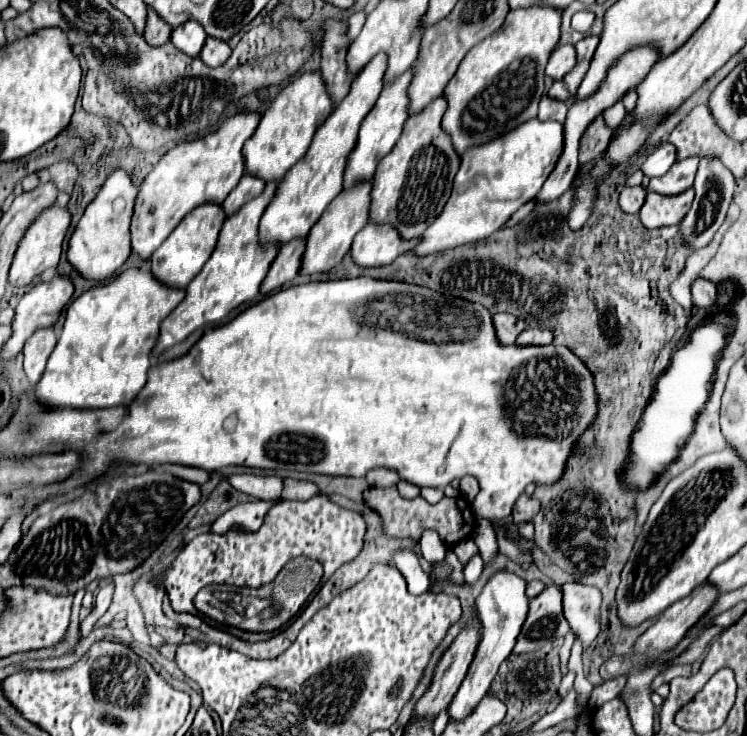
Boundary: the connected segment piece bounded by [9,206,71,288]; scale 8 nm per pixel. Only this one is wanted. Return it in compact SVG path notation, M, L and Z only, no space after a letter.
M53 206L51 210L45 210L37 220L31 230L23 236L23 242L19 244L19 250L15 252L15 260L9 270L9 284L15 288L27 288L37 276L41 276L49 268L57 268L59 256L61 256L61 244L65 238L65 232L69 228L71 214L65 208Z

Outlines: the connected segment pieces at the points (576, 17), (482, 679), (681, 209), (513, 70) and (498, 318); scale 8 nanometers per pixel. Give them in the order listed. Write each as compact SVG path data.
M591 11L576 12L571 19L571 27L583 34L590 31L595 19L595 15Z
M497 572L491 576L491 580L485 584L481 596L477 598L477 610L481 618L481 642L477 646L475 658L467 670L467 676L455 694L453 702L449 704L449 720L461 720L467 718L475 706L481 702L481 698L487 694L491 680L495 678L501 662L511 654L515 646L515 638L525 622L527 616L527 596L525 596L525 580L521 580L515 574L509 572Z
M693 188L675 194L675 196L663 196L663 194L655 194L655 192L647 192L645 204L639 210L639 218L643 222L643 226L647 228L661 228L661 226L671 226L671 224L679 224L687 210L691 208L693 202Z
M547 6L515 10L515 14L507 14L495 34L467 52L443 92L447 110L441 126L459 156L471 146L487 144L515 130L519 124L537 118L545 66L551 50L559 42L559 26L561 10L547 10Z
M501 312L493 316L495 322L495 330L499 334L499 340L503 340L505 344L513 344L519 336L519 332L525 328L525 322L509 312Z

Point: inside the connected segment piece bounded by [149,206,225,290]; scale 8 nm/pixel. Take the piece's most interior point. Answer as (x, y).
(180, 259)

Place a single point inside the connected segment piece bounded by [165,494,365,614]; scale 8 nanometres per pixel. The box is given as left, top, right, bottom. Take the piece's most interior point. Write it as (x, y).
(331, 534)

